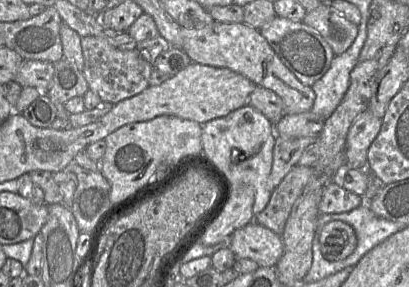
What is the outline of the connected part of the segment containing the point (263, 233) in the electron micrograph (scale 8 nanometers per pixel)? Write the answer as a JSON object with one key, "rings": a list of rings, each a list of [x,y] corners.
{"rings":[[[254,220],[231,235],[230,249],[237,257],[255,261],[259,267],[276,266],[284,245],[282,236]]]}

